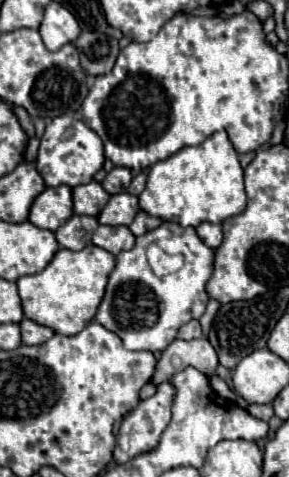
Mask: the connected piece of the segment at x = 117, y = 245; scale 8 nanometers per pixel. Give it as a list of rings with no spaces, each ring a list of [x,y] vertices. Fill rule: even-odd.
[[[99,226],[93,232],[93,244],[105,248],[111,254],[119,254],[121,250],[133,248],[135,236],[127,226]]]

